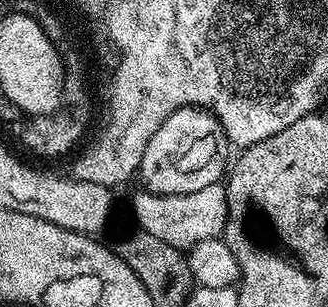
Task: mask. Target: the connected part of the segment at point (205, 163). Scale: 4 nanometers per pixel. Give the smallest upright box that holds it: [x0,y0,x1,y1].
[139,109,231,195]

